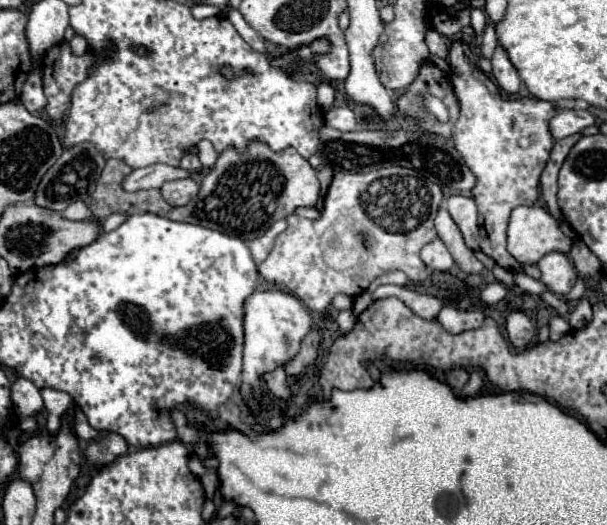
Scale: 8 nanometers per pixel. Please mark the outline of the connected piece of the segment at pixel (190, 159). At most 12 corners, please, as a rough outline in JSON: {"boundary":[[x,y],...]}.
{"boundary":[[184,153],[180,167],[200,171],[202,163],[194,153]]}

